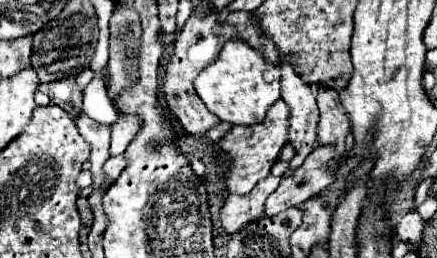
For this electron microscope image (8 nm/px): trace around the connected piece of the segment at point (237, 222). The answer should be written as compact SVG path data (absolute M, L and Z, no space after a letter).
M268 175L248 195L228 195L224 207L220 209L222 229L226 233L236 233L246 223L262 217L264 201L268 199L270 193L276 191L278 183L280 183L280 177Z

